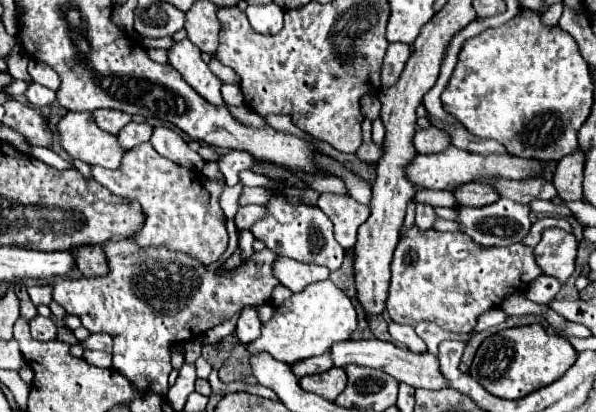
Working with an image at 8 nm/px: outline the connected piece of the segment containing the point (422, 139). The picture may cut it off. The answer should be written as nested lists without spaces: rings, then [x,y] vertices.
[[[426,129],[426,131],[418,131],[412,139],[414,149],[418,153],[436,153],[436,151],[444,151],[446,147],[450,147],[450,139],[444,131],[440,129]]]

